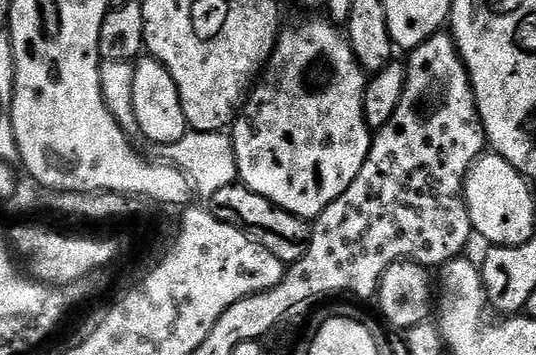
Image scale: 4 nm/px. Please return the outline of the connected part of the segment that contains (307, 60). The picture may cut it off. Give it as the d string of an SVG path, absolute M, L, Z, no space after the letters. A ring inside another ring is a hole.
M325 18L322 19L310 19L307 23L296 24L295 27L288 28L287 26L279 34L268 66L261 72L256 86L249 92L248 101L242 104L241 110L237 113L237 118L232 124L234 152L236 153L238 178L241 183L248 189L252 189L252 193L260 193L260 197L268 197L268 201L272 201L280 209L284 209L293 215L299 215L300 218L307 221L313 221L322 215L324 209L328 209L328 205L336 202L346 192L348 185L352 185L352 181L356 181L356 177L368 157L372 142L372 132L364 117L364 93L368 82L367 72L363 71L362 66L356 61L354 50L350 48L349 38L343 32L341 35L338 32L341 30L335 24Z

